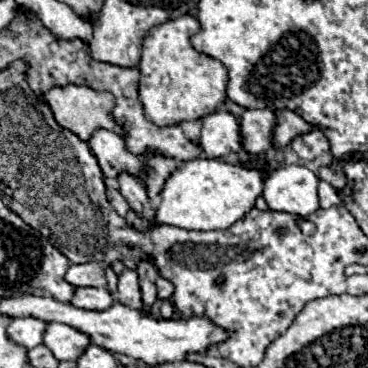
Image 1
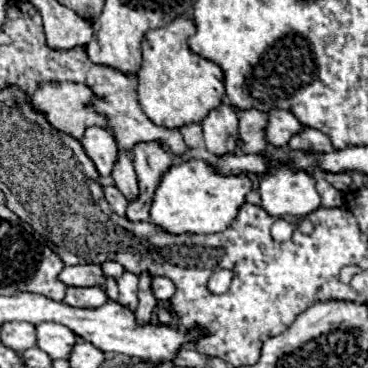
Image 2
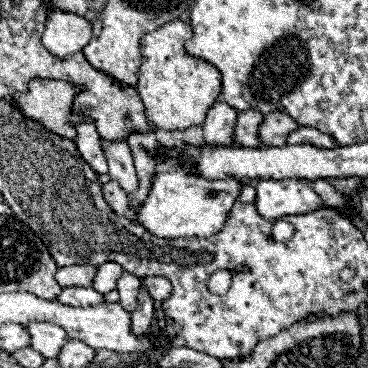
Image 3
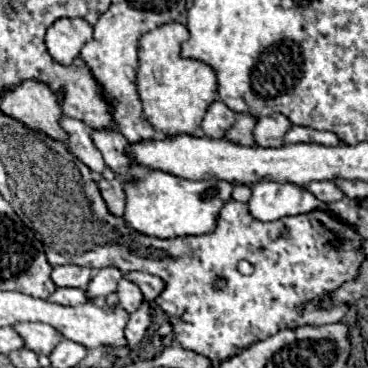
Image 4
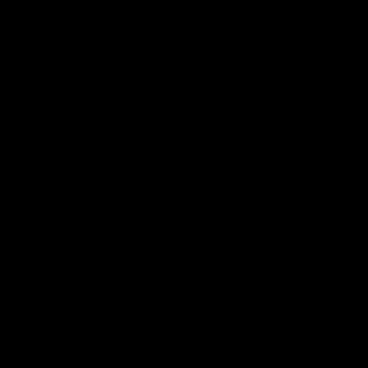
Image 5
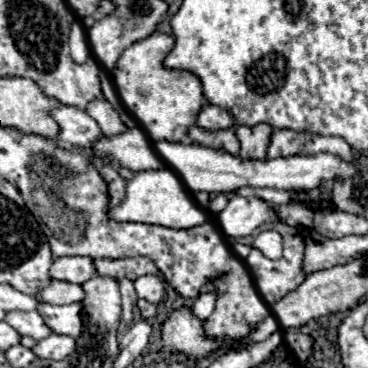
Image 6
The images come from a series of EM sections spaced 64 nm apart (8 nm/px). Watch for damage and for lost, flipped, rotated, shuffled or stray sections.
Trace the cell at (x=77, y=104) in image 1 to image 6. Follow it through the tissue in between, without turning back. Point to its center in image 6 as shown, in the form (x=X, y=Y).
(x=15, y=103)

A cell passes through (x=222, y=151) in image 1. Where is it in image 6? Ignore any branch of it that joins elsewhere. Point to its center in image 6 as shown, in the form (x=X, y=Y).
(x=212, y=117)

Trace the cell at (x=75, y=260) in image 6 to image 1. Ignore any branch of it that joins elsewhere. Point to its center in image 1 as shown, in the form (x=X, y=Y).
(x=79, y=275)

